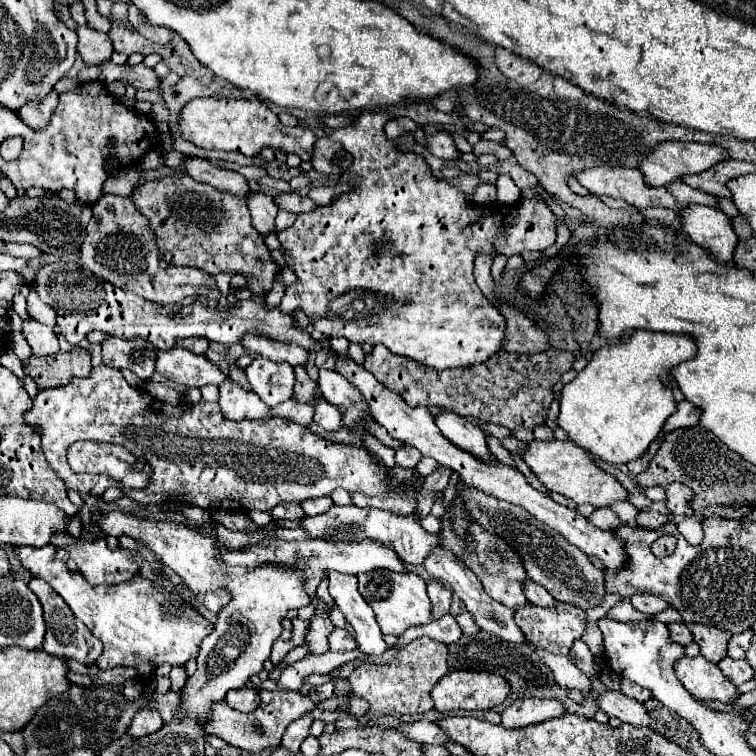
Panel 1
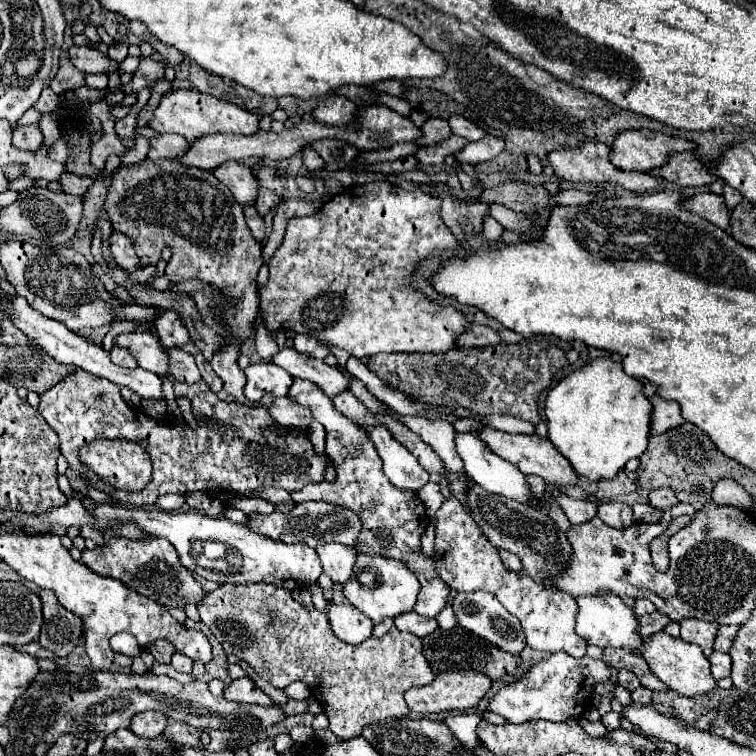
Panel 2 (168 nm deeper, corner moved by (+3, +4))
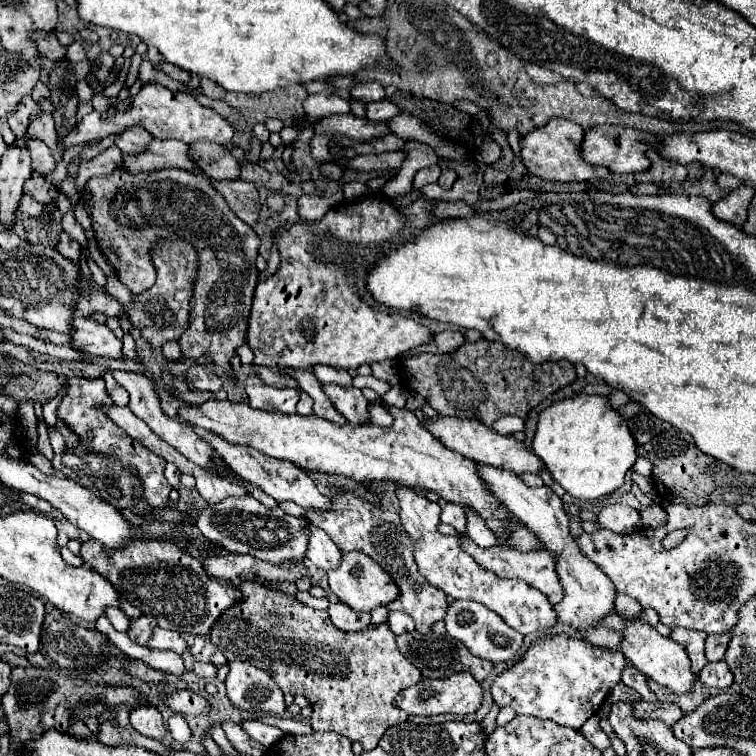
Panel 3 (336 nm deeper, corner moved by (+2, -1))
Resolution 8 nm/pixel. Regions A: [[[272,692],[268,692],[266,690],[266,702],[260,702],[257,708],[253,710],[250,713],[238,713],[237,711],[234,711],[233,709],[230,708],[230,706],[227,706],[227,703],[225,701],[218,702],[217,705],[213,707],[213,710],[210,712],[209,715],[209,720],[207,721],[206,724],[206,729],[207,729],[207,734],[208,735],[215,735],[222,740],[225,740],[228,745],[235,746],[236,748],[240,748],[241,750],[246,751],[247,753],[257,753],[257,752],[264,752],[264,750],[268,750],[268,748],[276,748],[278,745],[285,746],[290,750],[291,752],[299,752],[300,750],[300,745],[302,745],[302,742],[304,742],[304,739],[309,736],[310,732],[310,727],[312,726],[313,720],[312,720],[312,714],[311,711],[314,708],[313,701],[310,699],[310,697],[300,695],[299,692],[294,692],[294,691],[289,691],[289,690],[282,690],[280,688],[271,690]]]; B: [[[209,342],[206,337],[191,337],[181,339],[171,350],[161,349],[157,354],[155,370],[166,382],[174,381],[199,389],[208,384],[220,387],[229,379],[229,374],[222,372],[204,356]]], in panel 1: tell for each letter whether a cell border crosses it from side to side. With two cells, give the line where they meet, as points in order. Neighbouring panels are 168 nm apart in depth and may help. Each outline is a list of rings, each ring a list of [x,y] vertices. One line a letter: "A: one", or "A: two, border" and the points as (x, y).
A: two, border (310, 711), (301, 712), (285, 728), (281, 744)
B: two, border (177, 345), (190, 350), (203, 355)

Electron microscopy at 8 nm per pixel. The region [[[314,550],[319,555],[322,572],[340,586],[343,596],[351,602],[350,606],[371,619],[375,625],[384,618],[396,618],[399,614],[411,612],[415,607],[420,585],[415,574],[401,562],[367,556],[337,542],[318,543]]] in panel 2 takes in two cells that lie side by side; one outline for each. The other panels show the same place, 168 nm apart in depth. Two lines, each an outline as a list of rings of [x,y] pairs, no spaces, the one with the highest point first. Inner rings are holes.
[[[337,542],[318,543],[314,550],[319,555],[322,572],[340,586],[351,577],[358,551]]]
[[[357,553],[351,577],[340,585],[343,596],[351,602],[350,606],[371,619],[375,625],[384,618],[396,618],[404,612],[411,612],[415,607],[419,589],[415,574],[401,562],[362,553]]]

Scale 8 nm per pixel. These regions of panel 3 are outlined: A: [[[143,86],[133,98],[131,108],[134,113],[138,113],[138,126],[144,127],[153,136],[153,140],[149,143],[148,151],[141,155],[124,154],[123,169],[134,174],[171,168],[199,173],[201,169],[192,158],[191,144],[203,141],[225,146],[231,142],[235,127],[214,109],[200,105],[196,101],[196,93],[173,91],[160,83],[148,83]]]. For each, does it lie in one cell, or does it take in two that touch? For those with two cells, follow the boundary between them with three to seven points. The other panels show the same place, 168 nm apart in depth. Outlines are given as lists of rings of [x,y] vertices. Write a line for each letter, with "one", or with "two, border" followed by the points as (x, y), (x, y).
A: two, border (153, 138), (179, 139), (190, 144)

